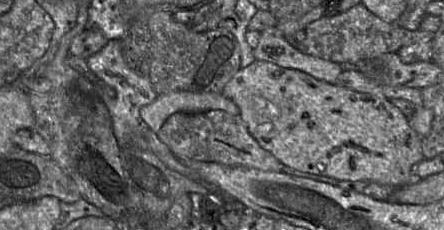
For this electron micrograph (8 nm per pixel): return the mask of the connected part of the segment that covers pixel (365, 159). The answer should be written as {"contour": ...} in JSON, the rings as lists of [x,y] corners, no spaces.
{"contour":[[[258,60],[240,68],[221,94],[238,106],[240,117],[258,144],[283,165],[295,170],[341,181],[368,181],[402,187],[413,181],[413,166],[425,158],[422,137],[386,97],[360,93],[318,80],[299,70]]]}

